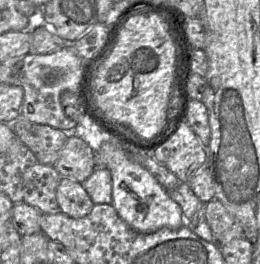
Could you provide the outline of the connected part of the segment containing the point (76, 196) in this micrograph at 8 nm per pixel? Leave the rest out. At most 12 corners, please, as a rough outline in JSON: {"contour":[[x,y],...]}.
{"contour":[[60,178],[60,212],[75,219],[95,205],[81,183]]}

